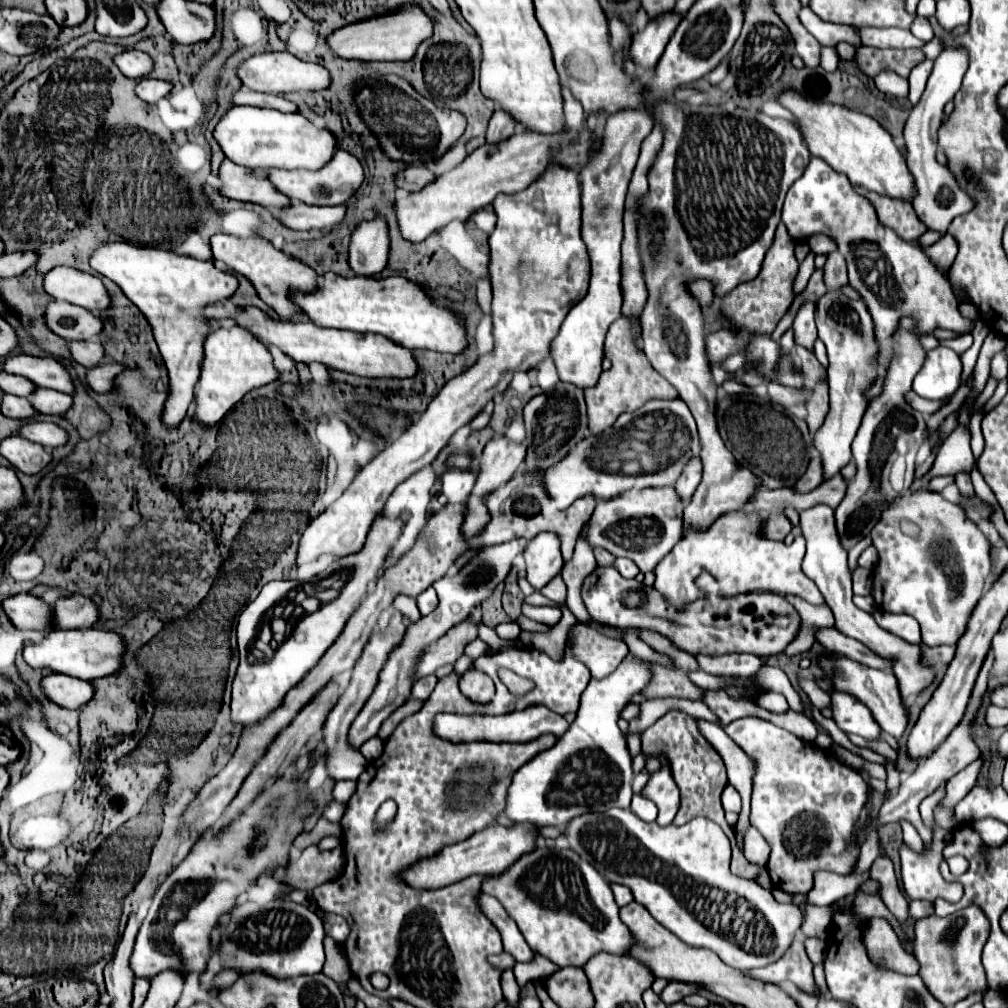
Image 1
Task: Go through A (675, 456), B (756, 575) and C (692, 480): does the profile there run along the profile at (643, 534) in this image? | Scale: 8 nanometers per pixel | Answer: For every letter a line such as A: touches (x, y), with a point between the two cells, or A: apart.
A: touches (635, 490)
B: touches (668, 552)
C: touches (676, 495)

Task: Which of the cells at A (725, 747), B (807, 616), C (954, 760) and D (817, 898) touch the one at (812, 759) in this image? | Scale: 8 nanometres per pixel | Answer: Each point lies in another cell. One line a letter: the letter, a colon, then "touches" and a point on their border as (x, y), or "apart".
A: touches (753, 764)
B: apart
C: touches (853, 821)
D: touches (826, 871)

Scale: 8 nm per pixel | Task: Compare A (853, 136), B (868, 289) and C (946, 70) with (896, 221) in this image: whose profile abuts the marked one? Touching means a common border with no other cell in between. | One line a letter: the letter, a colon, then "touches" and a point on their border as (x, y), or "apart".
A: touches (889, 197)
B: touches (886, 224)
C: touches (917, 217)

